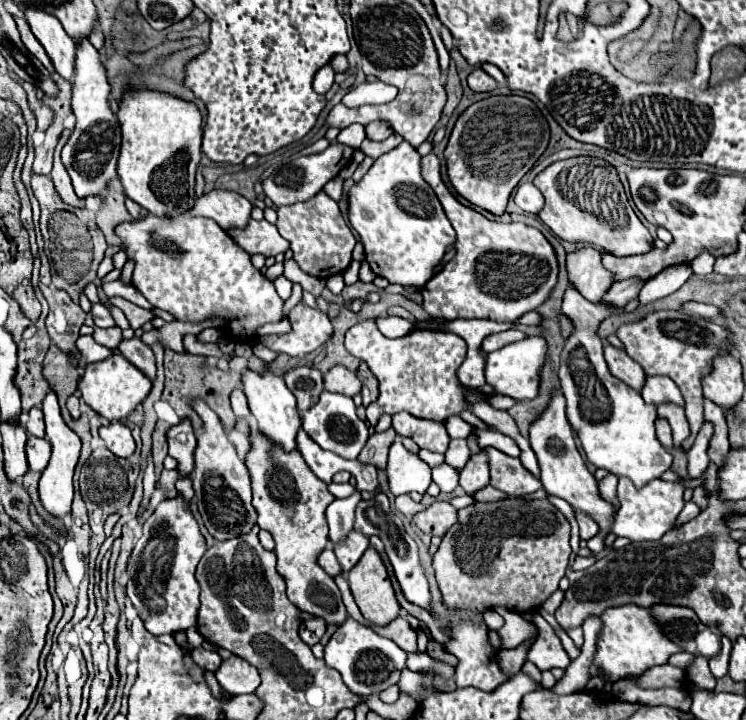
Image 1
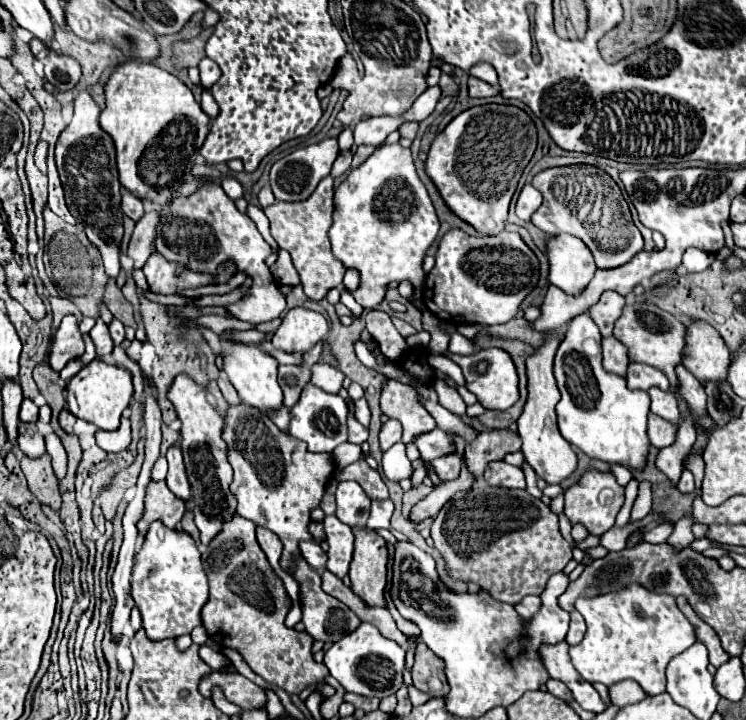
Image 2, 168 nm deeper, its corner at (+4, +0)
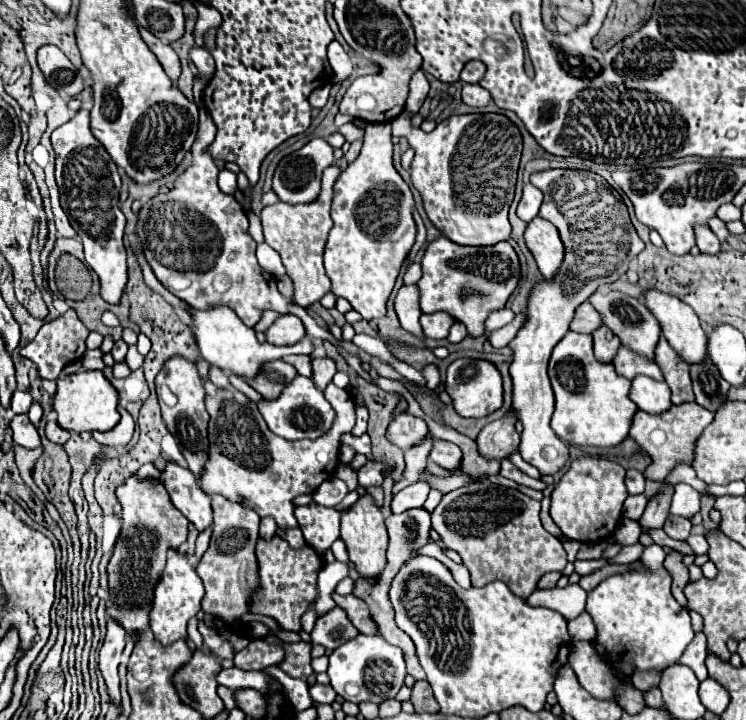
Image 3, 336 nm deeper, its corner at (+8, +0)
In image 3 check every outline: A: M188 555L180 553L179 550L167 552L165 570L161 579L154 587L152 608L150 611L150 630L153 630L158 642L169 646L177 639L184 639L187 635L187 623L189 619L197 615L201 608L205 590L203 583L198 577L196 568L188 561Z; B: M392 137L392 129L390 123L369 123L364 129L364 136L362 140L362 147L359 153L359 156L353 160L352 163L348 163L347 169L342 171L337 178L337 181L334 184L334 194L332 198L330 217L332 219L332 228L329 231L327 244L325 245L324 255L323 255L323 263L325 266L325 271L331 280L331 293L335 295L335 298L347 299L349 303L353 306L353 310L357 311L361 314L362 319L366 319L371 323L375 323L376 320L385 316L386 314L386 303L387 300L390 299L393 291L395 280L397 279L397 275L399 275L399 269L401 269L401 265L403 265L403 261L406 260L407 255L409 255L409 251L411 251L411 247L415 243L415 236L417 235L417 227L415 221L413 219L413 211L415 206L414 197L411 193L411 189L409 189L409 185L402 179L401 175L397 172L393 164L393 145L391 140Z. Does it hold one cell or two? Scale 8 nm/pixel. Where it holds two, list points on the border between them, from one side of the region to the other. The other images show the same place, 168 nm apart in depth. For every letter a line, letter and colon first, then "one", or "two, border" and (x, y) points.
A: one
B: one

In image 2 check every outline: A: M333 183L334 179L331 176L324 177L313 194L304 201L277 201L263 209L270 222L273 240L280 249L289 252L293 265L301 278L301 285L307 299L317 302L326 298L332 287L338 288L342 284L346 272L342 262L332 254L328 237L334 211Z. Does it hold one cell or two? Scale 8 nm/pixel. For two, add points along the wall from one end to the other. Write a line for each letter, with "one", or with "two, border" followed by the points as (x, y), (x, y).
A: one

